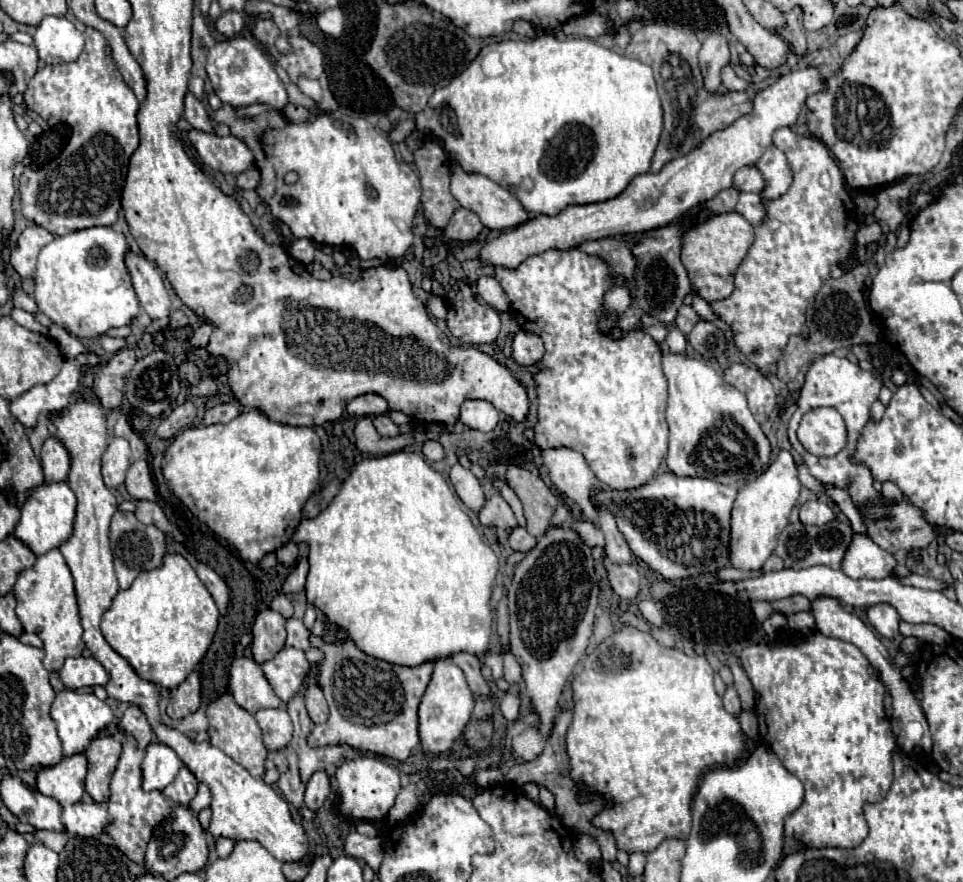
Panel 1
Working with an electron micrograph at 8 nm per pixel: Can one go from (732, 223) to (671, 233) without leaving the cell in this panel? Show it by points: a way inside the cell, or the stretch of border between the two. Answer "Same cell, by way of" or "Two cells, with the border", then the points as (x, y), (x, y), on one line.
Two cells, with the border (688, 271), (685, 269), (684, 264), (682, 264), (681, 259), (684, 234), (687, 231), (693, 230), (697, 225), (709, 220), (710, 216), (735, 211)

